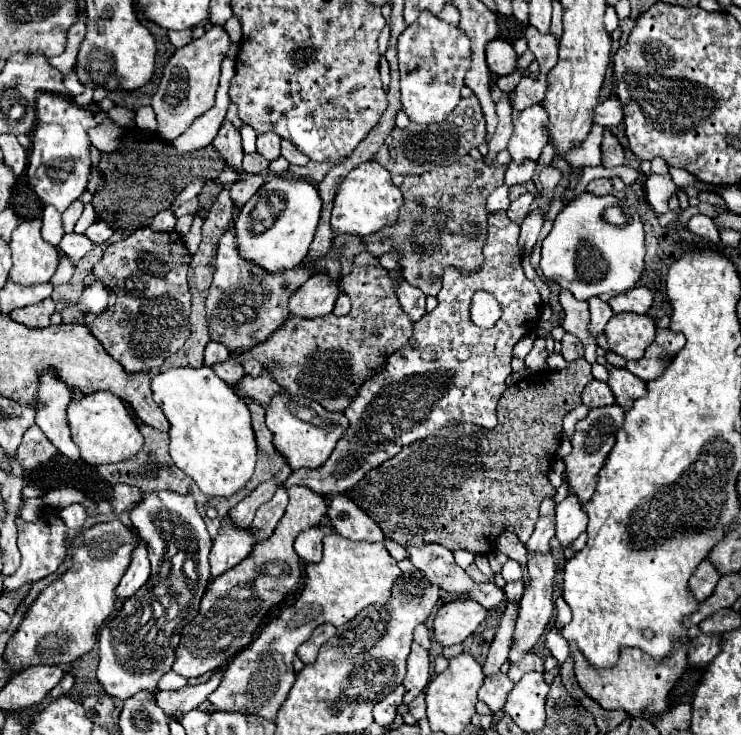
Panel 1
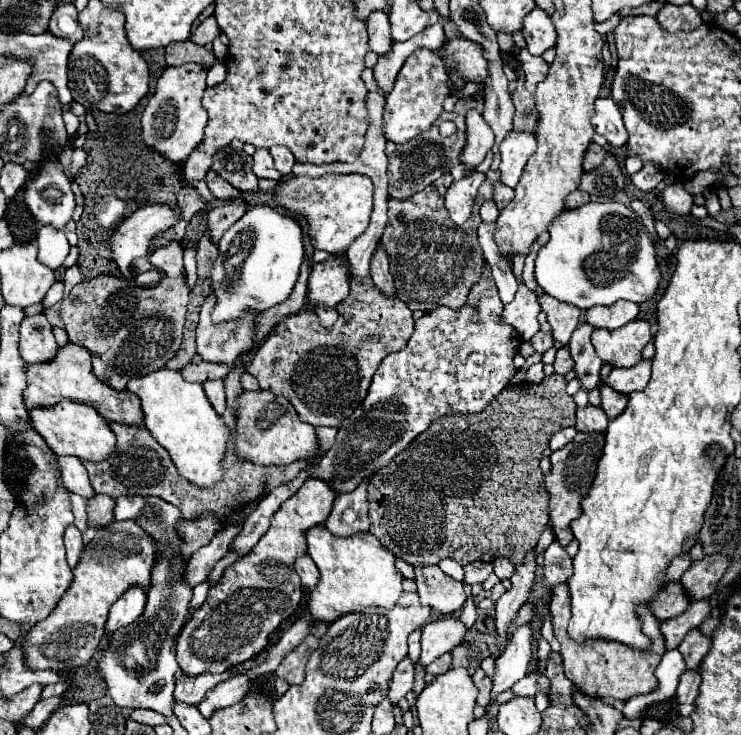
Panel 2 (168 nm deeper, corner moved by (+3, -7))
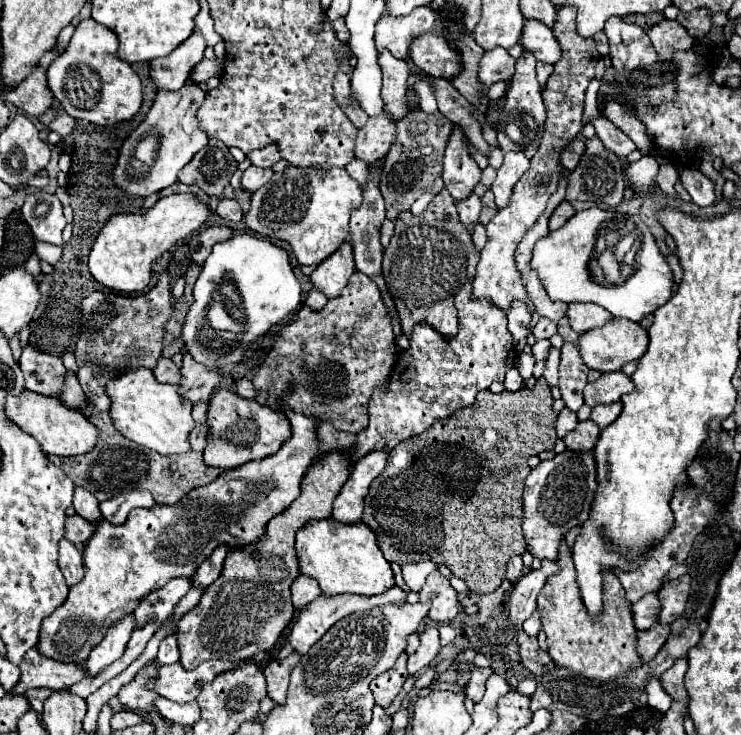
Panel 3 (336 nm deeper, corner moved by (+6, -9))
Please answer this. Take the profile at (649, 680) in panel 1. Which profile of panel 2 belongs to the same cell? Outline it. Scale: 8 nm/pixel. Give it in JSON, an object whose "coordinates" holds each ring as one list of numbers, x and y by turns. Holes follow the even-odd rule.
{"coordinates":[[565,583,553,587,553,599,549,603,551,617,553,617,553,633,561,643,561,657,563,657,563,669,567,679,575,683,575,687,587,695,587,697,613,697,615,701,627,701,635,695,649,695,657,689,657,677,655,667,659,665,665,647,665,637,661,633,657,617,649,609,641,609,641,617,645,621,643,629,645,635,653,641,653,653,637,653,637,649,629,649,627,645,617,645,615,641,593,641,593,645,573,645,567,635,567,623,569,623,569,591,565,589]]}

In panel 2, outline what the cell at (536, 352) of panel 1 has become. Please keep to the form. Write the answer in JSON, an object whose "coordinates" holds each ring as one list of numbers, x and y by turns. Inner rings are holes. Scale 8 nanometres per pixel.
{"coordinates":[[539,331,537,335,533,335,531,345,533,345,535,353,543,355,543,353,553,345,553,335,551,335,551,333,547,333,547,331]]}

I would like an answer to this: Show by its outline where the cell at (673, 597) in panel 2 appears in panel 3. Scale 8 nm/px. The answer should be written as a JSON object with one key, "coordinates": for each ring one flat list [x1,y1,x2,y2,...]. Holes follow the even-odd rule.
{"coordinates":[[656,593,644,595,638,603,632,605,632,619,634,619,634,627,638,631,646,631,658,623,658,597,656,597]]}

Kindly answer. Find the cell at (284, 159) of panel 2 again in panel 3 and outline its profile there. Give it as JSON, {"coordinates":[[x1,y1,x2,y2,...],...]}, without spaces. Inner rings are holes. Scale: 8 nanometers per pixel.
{"coordinates":[[266,145,264,149,250,151,250,153,246,153,246,157,250,159,250,163,252,163,254,167,272,167,274,163,280,161,278,147,274,147,274,145]]}

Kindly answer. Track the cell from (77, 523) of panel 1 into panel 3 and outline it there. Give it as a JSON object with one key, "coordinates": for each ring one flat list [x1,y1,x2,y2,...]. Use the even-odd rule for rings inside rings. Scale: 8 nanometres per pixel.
{"coordinates":[[62,539,62,541,60,541,60,557,58,557,58,565,60,565,60,569,62,569,62,575,64,575,68,587,76,585,76,583,84,577,82,553,80,553,68,539]]}

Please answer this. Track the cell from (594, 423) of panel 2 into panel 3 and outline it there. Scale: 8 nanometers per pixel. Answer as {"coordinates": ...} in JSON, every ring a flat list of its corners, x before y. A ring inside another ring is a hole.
{"coordinates":[[580,421,576,429,564,437,564,443,568,451,590,451,594,449,598,435,600,435,600,427,594,427,594,423,590,421]]}

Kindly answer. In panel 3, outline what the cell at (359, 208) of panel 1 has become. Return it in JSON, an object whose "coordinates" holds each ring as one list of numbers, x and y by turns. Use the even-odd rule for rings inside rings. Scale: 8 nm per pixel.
{"coordinates":[[288,165,282,173,274,173,264,187,252,193,252,203,244,221,252,233,290,243,300,265,320,265,342,245,348,235,350,211,354,211,358,203,362,203,362,189,346,169,334,167,330,171,318,171]]}

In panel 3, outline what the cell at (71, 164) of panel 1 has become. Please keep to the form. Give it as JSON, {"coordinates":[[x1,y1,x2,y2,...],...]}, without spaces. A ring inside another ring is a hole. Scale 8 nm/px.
{"coordinates":[[30,193,22,205,22,217,28,223,36,241,62,245,62,229,66,219,62,215,62,203,52,193]]}

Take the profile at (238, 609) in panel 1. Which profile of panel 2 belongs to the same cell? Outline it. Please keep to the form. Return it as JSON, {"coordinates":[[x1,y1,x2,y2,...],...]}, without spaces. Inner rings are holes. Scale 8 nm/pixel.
{"coordinates":[[317,479,305,481,299,487,299,491,293,497,289,497,281,505,281,509,273,515,271,527,261,537,261,541,243,559,235,561,233,565,229,565,225,569,223,577,209,589,205,603,191,613,189,621,185,623,185,629,181,629,181,633,177,637,177,663,185,675,197,677,203,673,223,673,223,671,231,669,233,665,239,665,239,663,251,659,253,655,261,653,267,647,267,639,269,639,271,631,277,629,279,623,283,619,287,619,301,603,303,585,299,581,299,575,293,569,293,563,295,563,297,555,307,553,305,533,311,527,325,523,325,519,331,513,333,499,335,499,335,493,325,485,325,481,317,481]]}

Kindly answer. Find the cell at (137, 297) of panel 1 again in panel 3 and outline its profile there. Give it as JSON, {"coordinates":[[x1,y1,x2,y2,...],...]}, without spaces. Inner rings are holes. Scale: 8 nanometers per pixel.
{"coordinates":[[162,273,158,285,144,293,142,297,126,297,118,293,92,293,82,301,82,313,88,319,88,327,82,331,76,345,76,363,78,363,78,381,86,395,84,417,98,415,110,409,110,397,104,391,104,385,118,377,126,367,148,367,154,369,154,363,162,353,162,333,164,325,170,319,170,275]]}

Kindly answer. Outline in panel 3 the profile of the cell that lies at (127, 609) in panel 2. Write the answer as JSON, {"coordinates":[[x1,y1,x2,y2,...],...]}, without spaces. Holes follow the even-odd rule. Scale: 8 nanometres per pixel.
{"coordinates":[[128,615,128,619,124,619,122,623,110,627,110,631,106,631,102,643,98,643,92,649,92,653,86,661,88,675,98,675,104,667,108,667,110,663,114,663,116,659,122,657,126,643,130,639,132,627,134,627,134,621,132,621,132,615]]}

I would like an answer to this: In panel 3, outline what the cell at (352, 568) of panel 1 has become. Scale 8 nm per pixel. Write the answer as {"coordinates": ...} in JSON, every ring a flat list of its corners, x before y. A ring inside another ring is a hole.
{"coordinates":[[336,519,308,521,296,533,296,555,300,573,318,581,324,595,356,593,356,595,378,595,394,585,390,563,384,559,376,535,364,523,338,523]]}

